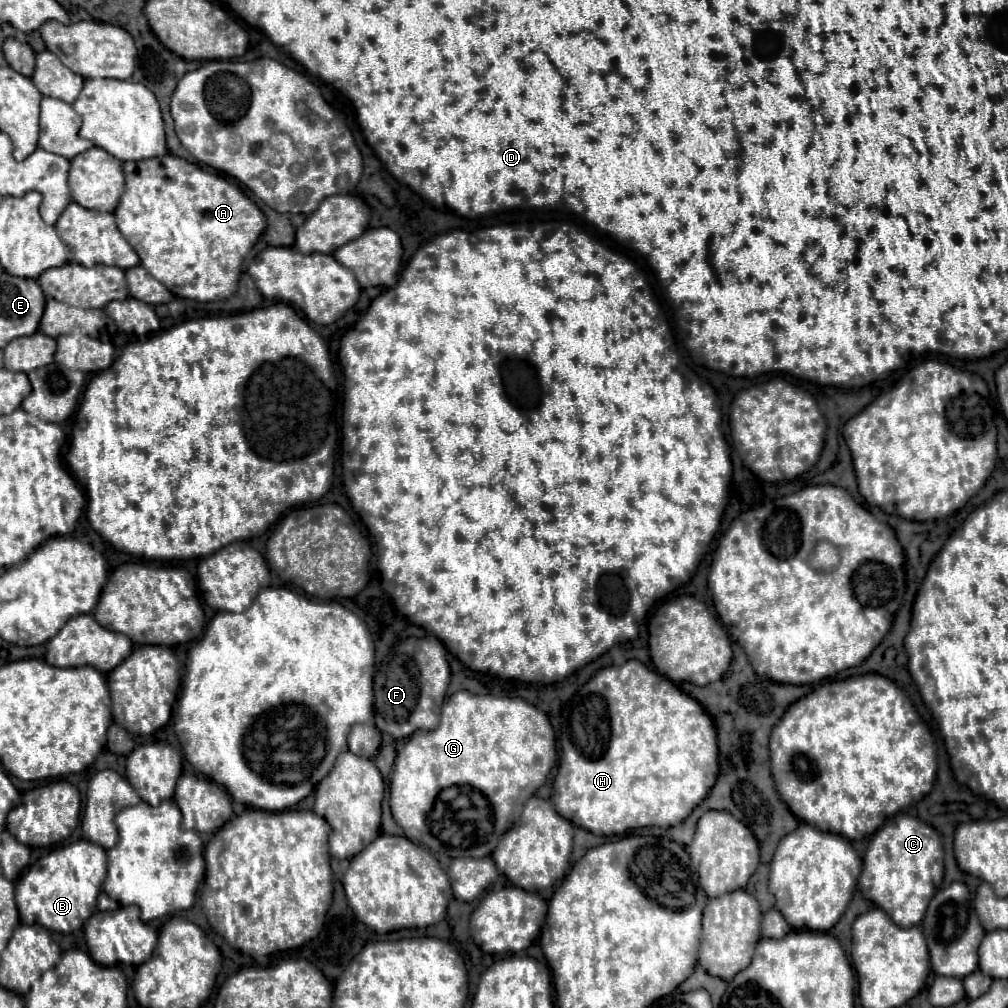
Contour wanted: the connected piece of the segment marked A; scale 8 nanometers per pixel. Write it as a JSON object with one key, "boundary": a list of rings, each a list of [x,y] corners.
{"boundary":[[[170,153],[156,159],[128,161],[124,163],[124,175],[126,191],[114,211],[114,217],[120,233],[138,253],[140,265],[150,271],[154,279],[166,285],[172,295],[182,299],[222,301],[234,295],[238,289],[242,261],[266,227],[266,217],[256,203],[220,174],[203,170]]]}

